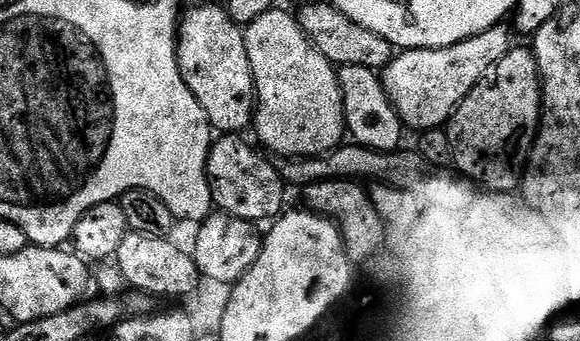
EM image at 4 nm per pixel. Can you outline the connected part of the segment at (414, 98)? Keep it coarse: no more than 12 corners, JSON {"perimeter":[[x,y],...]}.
{"perimeter":[[502,23],[404,49],[380,76],[403,126],[439,128],[511,48]]}

